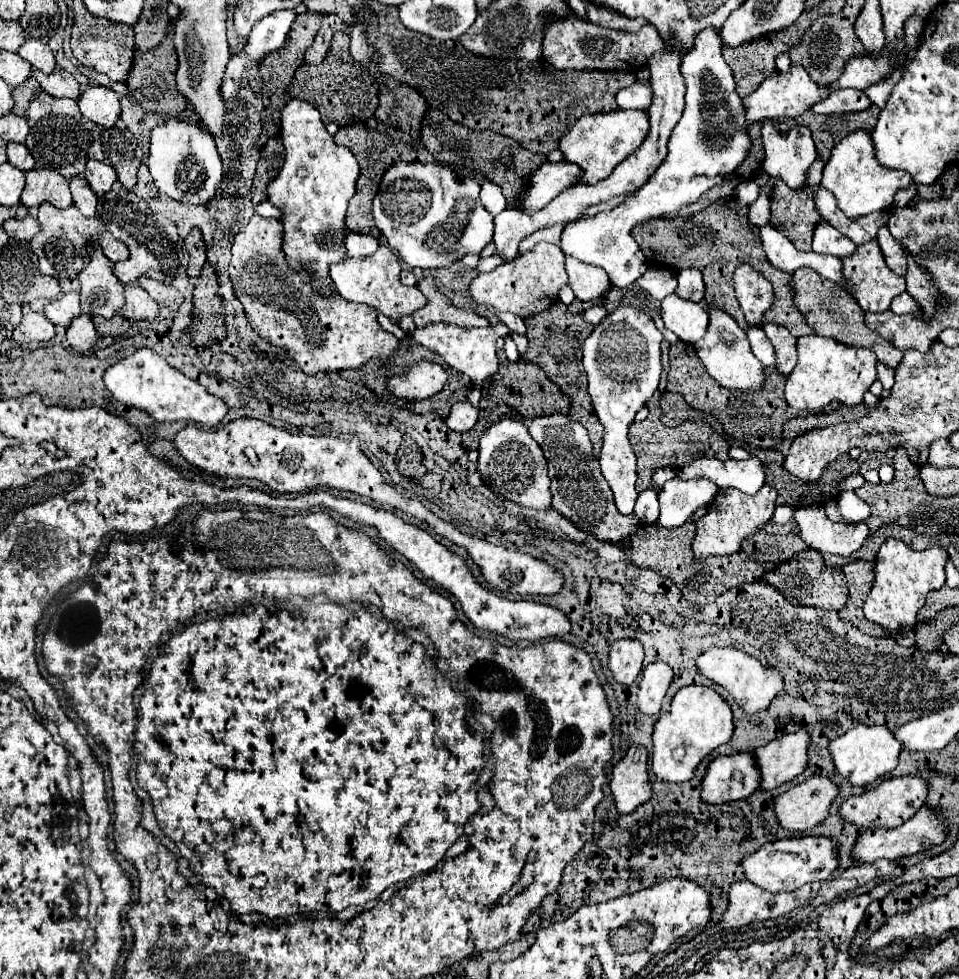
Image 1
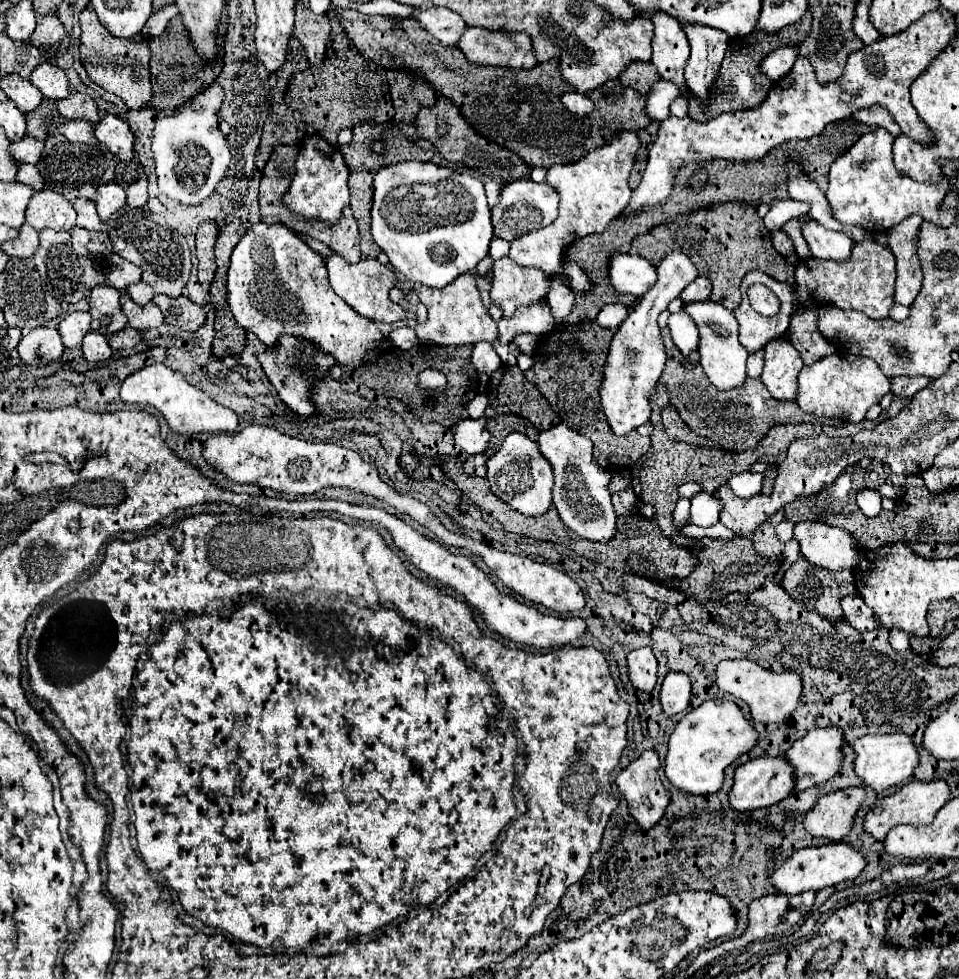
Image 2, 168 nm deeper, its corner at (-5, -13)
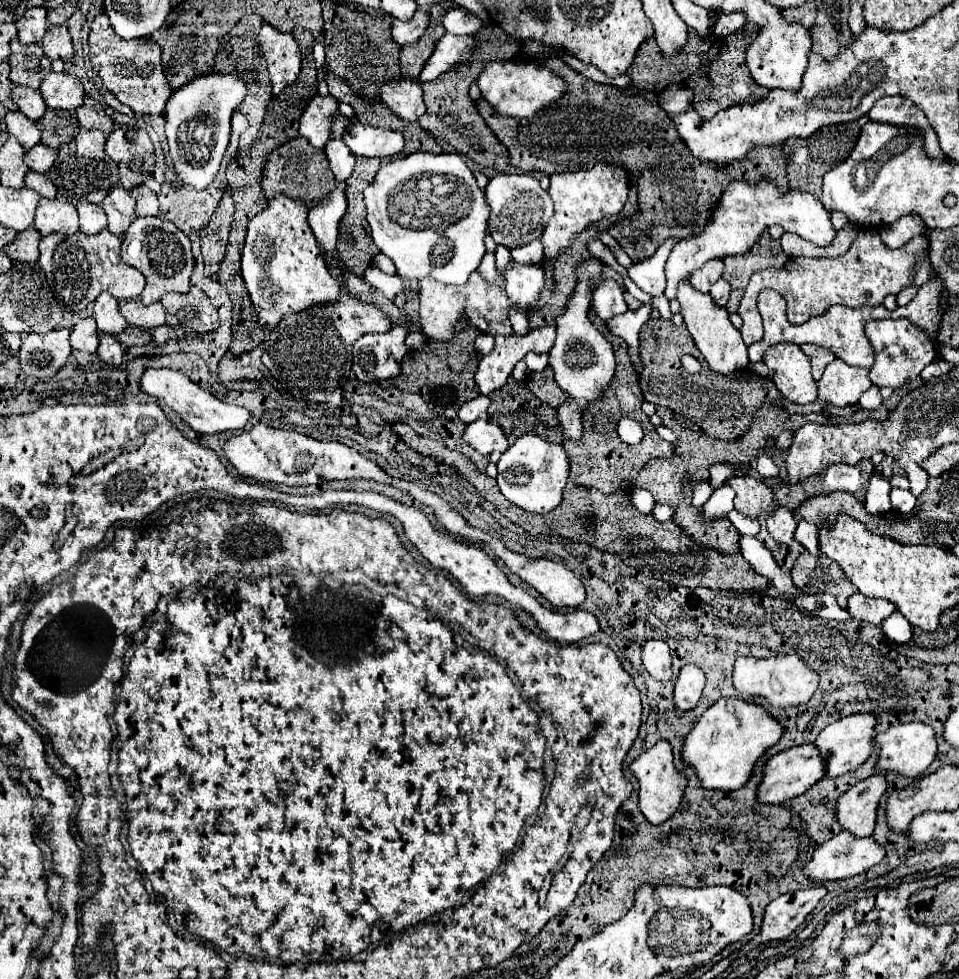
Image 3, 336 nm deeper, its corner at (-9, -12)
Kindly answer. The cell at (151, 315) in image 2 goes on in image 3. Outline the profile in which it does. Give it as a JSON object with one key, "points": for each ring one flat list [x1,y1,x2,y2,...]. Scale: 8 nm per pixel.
{"points":[[128,300,120,306,120,312,128,320,128,324,144,328,144,330,152,330,156,326,166,324,164,306,160,302,144,306,140,300]]}

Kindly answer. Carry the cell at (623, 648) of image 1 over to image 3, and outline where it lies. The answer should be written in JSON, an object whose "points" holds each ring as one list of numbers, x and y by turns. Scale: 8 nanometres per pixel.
{"points":[[648,640,642,646,642,666,644,670,654,678,654,680,670,680,672,670,670,670,672,658,670,658,670,648,662,640]]}

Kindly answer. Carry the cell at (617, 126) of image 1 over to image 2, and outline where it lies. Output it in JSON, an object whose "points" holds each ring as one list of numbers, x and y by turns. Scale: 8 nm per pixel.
{"points":[[624,131,610,145,598,147,596,151,584,155,580,161,570,165,554,165,552,169,548,169,546,185,550,185,560,195,560,215,548,227,514,239,510,245,510,257,524,267,536,267,544,271,548,277,556,275,562,263,562,247,568,247,578,237,602,233,606,225,616,219,628,205,632,195,628,177,638,147,638,135]]}

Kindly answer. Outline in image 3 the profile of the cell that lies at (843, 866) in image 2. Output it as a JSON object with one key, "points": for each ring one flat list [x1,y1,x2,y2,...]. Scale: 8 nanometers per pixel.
{"points":[[840,832,832,840,818,846,810,858,810,862,804,866,806,878,812,882,830,882,830,880,844,880,856,874,866,872,868,868,880,864,884,858,884,848,876,844,872,838,856,838,850,832]]}

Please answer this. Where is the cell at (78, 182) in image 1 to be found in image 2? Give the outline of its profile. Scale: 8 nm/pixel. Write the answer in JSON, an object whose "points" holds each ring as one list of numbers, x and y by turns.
{"points":[[80,197,74,201,74,209,78,213,76,217,76,225,90,229,90,231,100,231,102,229,102,221,98,219,96,206,92,201]]}

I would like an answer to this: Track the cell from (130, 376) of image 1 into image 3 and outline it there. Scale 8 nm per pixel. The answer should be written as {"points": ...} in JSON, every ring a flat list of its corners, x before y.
{"points":[[148,368,140,378,140,390,158,400,164,400,182,418,182,422,186,422,198,434,218,434,218,432,226,432,226,430,242,430,250,418,250,412,246,408,220,402,212,392,202,390,180,370]]}

